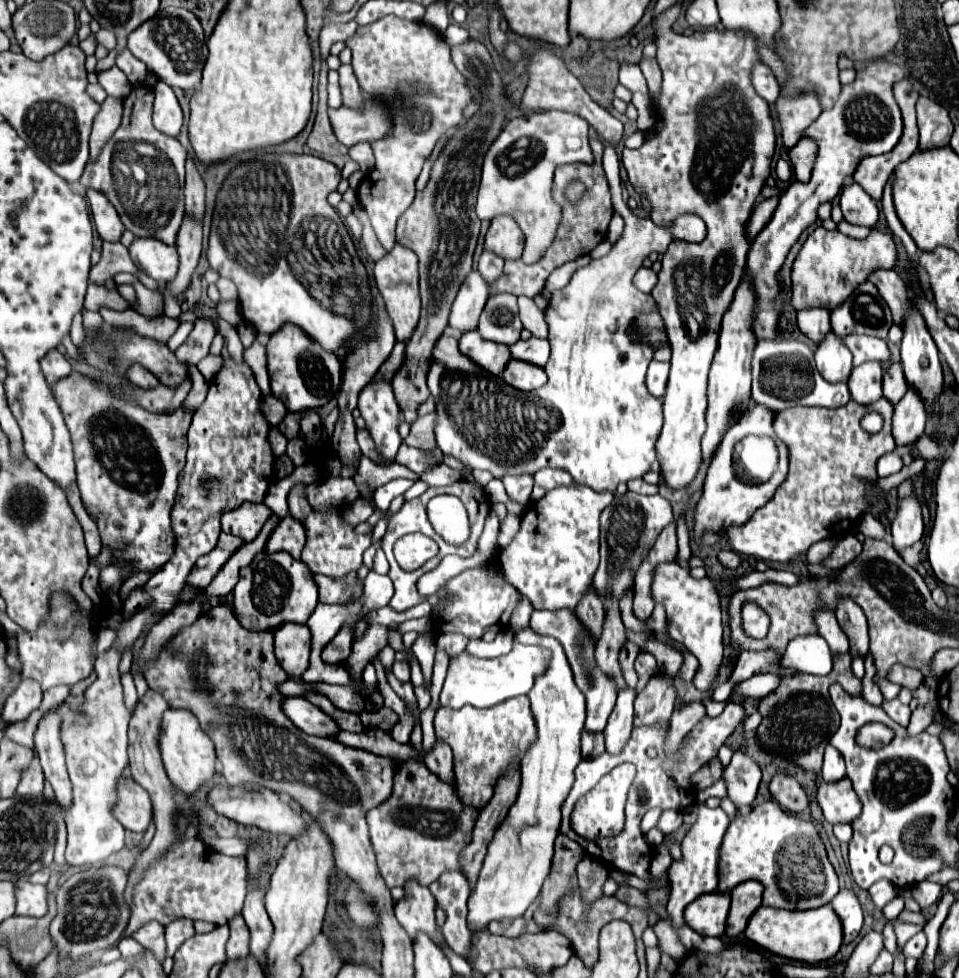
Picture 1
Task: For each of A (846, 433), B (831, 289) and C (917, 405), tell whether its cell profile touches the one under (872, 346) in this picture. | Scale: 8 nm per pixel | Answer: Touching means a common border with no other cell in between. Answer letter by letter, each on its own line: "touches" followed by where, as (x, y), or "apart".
A: apart
B: apart
C: apart

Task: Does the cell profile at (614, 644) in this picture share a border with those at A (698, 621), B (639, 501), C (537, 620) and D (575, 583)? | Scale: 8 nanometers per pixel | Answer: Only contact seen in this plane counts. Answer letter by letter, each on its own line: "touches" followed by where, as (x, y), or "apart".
A: apart
B: touches (612, 598)
C: touches (602, 669)
D: apart

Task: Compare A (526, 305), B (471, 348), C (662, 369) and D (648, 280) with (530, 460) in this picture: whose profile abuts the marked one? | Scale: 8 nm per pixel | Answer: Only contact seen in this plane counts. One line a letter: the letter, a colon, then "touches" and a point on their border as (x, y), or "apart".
A: touches (547, 325)
B: touches (473, 361)
C: touches (646, 383)
D: touches (635, 285)

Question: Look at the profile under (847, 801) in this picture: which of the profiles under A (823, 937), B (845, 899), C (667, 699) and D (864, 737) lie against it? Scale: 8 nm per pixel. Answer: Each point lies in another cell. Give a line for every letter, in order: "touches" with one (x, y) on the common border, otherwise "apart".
A: apart
B: apart
C: apart
D: apart

